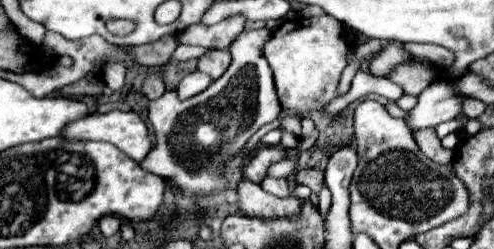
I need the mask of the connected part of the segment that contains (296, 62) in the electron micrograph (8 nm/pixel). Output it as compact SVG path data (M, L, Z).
M317 16L309 18L309 26L295 28L287 32L287 26L283 24L277 28L271 36L271 40L265 44L265 58L273 70L277 96L283 110L295 110L301 118L311 118L315 122L315 128L323 132L333 120L333 114L319 112L325 108L333 98L339 96L339 80L341 72L347 66L347 54L349 54L349 36L347 26L343 26L339 20L331 16Z

